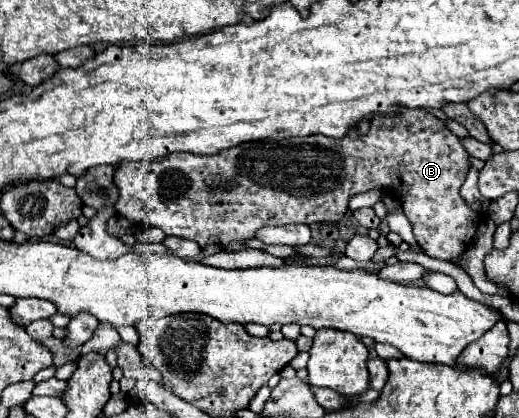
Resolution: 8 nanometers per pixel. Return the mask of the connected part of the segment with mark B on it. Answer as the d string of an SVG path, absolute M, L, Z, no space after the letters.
M403 108L399 116L375 116L367 136L359 136L351 130L345 138L307 136L291 140L261 140L239 144L231 150L223 150L215 156L195 156L187 152L175 152L163 160L155 160L149 166L145 162L123 162L115 172L115 184L119 188L119 200L115 210L119 216L135 224L149 224L161 228L165 236L179 236L205 248L217 244L227 248L235 240L247 240L255 236L255 230L263 226L285 224L337 224L349 210L349 200L355 194L369 190L389 190L395 194L413 226L413 234L425 254L439 260L451 260L459 256L473 240L481 214L467 206L459 188L471 168L469 154L459 144L459 138L427 110Z

